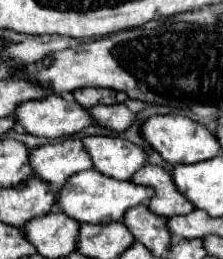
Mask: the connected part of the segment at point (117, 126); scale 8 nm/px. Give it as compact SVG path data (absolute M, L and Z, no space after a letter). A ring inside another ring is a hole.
M116 104L116 106L94 106L90 108L90 114L96 124L106 126L116 132L128 130L136 122L136 112L132 112L126 104Z

